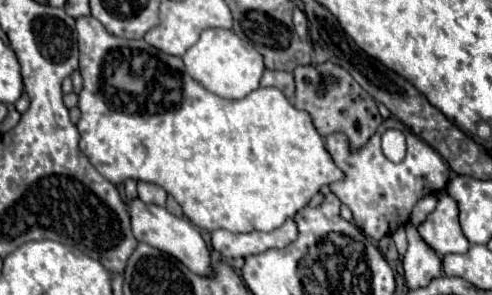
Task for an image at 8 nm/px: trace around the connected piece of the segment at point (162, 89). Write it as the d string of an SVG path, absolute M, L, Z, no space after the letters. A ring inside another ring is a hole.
M94 17L76 19L76 29L78 29L78 43L80 43L80 73L82 73L82 79L84 79L82 91L78 93L78 107L80 107L82 115L80 115L80 121L76 125L78 131L80 131L80 151L88 157L88 161L94 165L94 169L98 173L102 173L114 185L122 185L128 179L160 185L168 195L172 195L178 201L178 205L182 207L184 215L196 227L208 229L208 231L228 229L232 233L248 233L248 231L274 231L274 229L278 229L288 217L292 217L296 211L306 207L308 201L320 191L322 185L330 185L332 181L338 181L338 179L344 177L344 173L340 173L340 169L334 165L332 157L328 157L328 151L324 149L324 139L322 139L322 135L316 133L308 113L296 109L280 93L280 89L276 89L276 87L260 87L260 89L252 91L250 95L246 95L244 99L238 99L238 101L222 99L222 97L214 95L212 91L208 91L206 87L202 87L198 81L194 81L188 75L188 71L184 67L184 61L180 57L166 55L164 51L148 45L144 39L120 39L120 37L114 37ZM120 69L124 73L128 73L130 77L124 75L122 81L116 81L114 77L116 77L116 73Z

